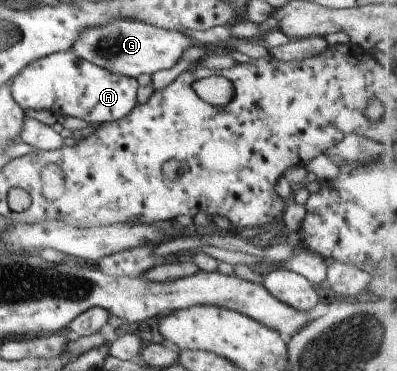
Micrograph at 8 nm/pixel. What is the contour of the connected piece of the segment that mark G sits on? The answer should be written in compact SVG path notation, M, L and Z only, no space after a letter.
M117 18L91 28L83 35L79 32L71 50L77 57L86 59L108 72L135 78L141 73L151 75L158 69L171 67L179 59L181 51L190 46L195 45L191 45L190 40L177 30L161 29L137 20Z

